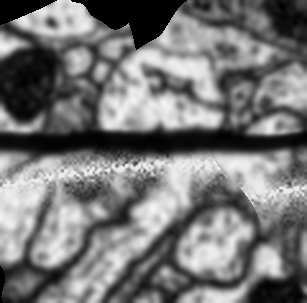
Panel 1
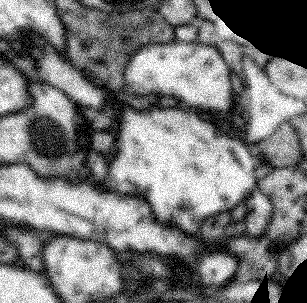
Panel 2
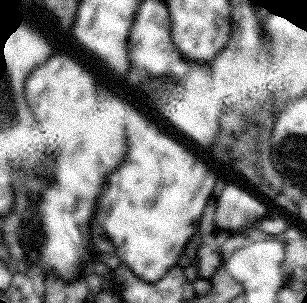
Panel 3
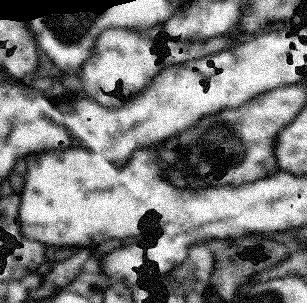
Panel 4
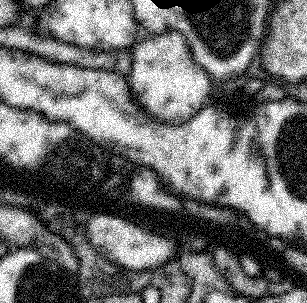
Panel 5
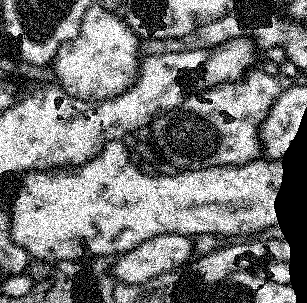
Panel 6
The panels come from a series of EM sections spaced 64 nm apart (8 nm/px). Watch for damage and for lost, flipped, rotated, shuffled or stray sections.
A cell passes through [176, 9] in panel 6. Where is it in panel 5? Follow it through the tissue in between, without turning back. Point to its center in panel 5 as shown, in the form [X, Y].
[97, 19]

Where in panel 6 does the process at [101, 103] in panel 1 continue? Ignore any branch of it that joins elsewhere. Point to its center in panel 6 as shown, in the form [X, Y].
[164, 252]

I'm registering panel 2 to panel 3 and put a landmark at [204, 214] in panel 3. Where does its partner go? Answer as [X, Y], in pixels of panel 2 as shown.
[203, 113]

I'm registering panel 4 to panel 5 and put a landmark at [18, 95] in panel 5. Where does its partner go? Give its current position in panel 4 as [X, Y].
[274, 80]

